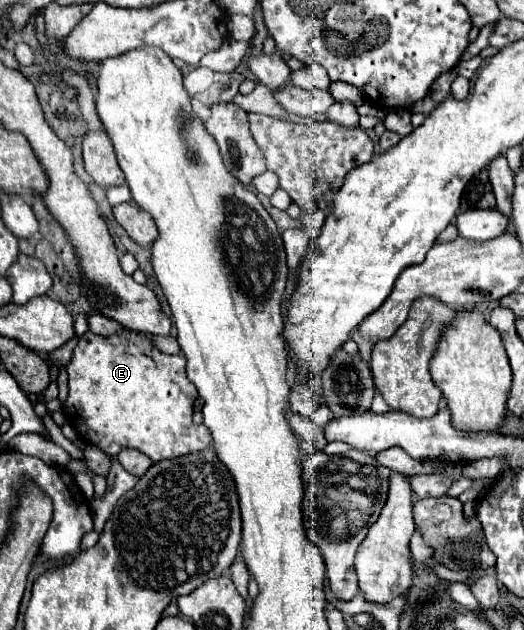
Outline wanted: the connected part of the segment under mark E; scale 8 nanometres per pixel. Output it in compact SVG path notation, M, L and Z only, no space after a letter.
M87 331L77 341L73 359L67 365L67 375L69 397L65 403L65 413L69 419L73 419L71 425L81 437L93 441L111 457L115 457L123 447L133 447L151 457L155 463L159 463L163 459L175 459L189 453L205 451L211 445L209 431L191 421L197 389L185 375L185 357L165 355L157 351L147 337L125 333L101 337Z

